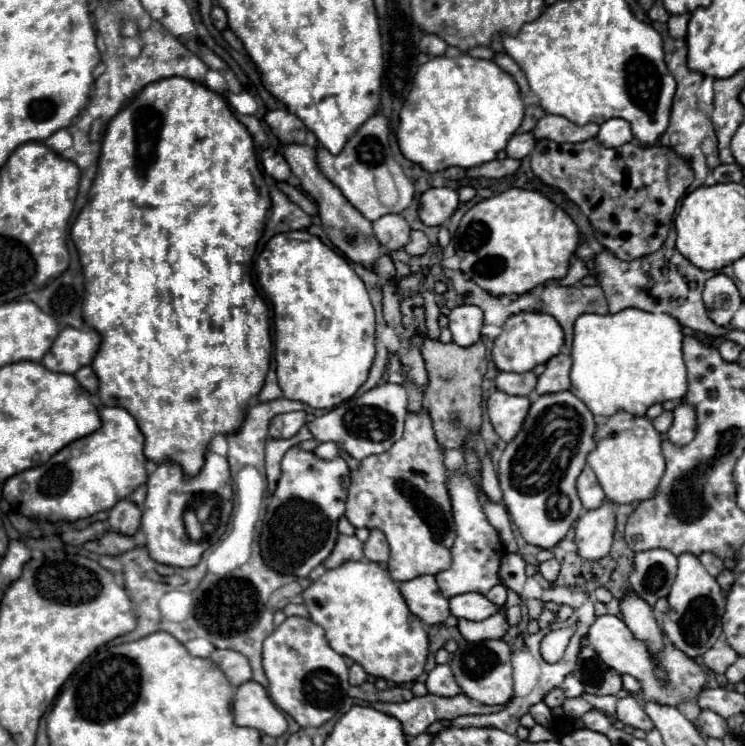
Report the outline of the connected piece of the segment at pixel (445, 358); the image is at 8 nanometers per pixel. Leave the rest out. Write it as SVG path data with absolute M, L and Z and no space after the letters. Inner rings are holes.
M420 332L412 336L412 344L420 350L428 372L428 386L424 388L422 406L428 408L438 444L444 448L462 448L464 442L480 432L482 426L482 394L480 384L486 374L486 350L482 342L468 348L456 344L442 344Z

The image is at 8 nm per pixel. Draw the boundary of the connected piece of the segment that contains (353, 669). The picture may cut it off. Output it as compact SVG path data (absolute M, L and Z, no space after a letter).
M352 664L352 666L350 666L350 684L352 684L352 686L360 686L360 684L364 684L366 680L368 680L366 670L364 670L360 664Z

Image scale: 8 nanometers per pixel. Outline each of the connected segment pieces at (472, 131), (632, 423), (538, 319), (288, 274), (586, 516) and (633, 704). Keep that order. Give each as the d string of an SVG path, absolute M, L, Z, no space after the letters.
M468 54L448 58L436 56L422 64L416 72L410 93L400 112L400 126L398 126L398 144L402 154L410 160L420 164L428 172L446 170L450 166L472 168L496 158L500 150L506 148L508 140L516 134L524 120L526 104L520 96L520 88L516 80L504 72L496 62L472 58Z
M616 412L606 424L596 430L598 446L588 454L588 466L598 476L604 494L614 504L632 504L654 498L666 464L662 456L662 438L648 418L638 418L628 412Z
M520 312L506 320L502 326L502 334L494 340L492 360L502 372L528 372L538 364L548 362L552 356L560 352L564 344L564 330L560 328L554 316L544 312Z
M306 230L276 234L256 260L258 282L274 306L274 350L276 374L288 400L300 400L312 408L334 408L350 400L368 380L376 350L376 318L364 282L356 276L344 256L322 244Z
M610 504L586 510L576 524L576 546L578 554L586 562L596 562L610 552L616 520Z
M620 698L618 700L618 708L616 708L616 716L618 720L622 720L624 724L632 726L632 728L642 728L642 730L650 730L654 724L652 720L646 716L646 712L642 710L642 706L638 704L638 700L632 698Z

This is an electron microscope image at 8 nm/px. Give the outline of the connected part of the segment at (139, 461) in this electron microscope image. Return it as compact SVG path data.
M120 406L100 408L102 426L60 452L46 464L28 468L4 484L4 498L24 516L40 520L80 520L100 510L110 510L116 500L130 496L140 484L146 482L144 434L128 410Z

